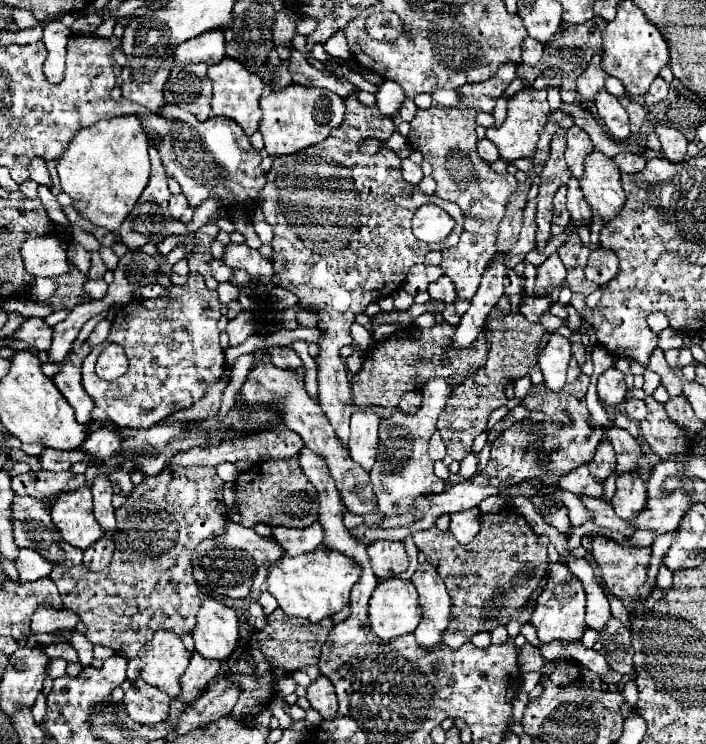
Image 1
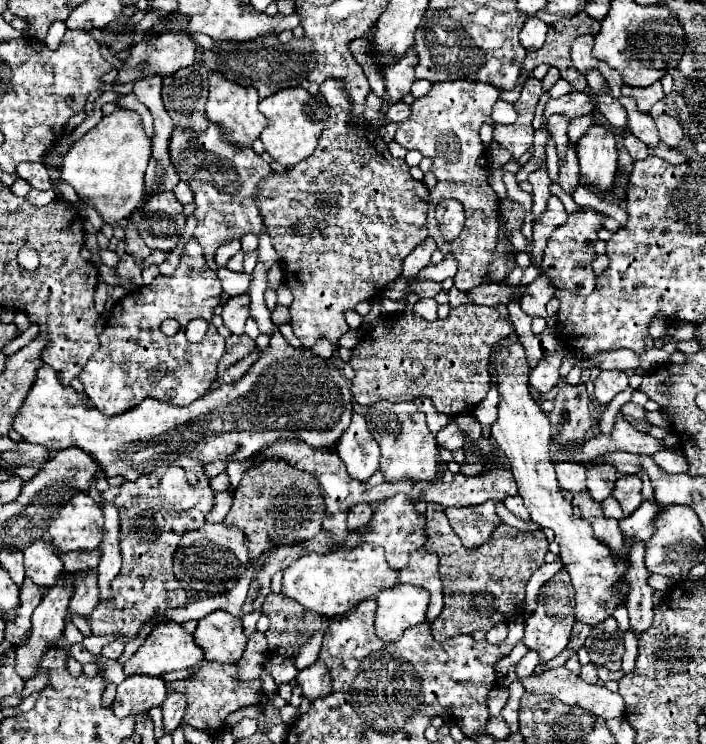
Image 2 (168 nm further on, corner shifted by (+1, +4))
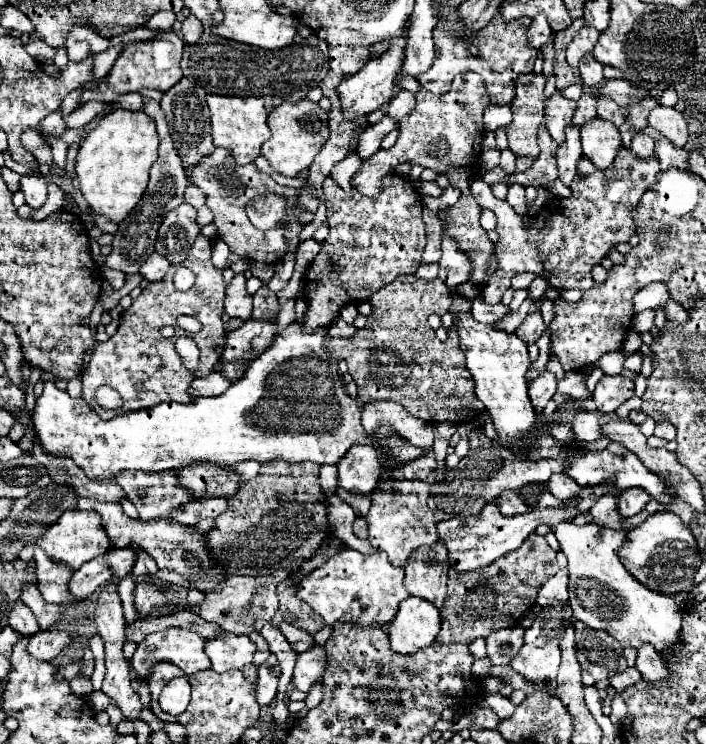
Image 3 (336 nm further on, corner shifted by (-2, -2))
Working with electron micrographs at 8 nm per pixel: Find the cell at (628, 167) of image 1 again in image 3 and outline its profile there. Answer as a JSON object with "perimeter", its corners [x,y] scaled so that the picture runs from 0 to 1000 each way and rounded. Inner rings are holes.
{"perimeter":[[[901,180],[901,183],[895,185],[895,196],[892,196],[892,199],[895,199],[895,204],[904,207],[907,212],[915,212],[915,210],[926,207],[926,185]]]}

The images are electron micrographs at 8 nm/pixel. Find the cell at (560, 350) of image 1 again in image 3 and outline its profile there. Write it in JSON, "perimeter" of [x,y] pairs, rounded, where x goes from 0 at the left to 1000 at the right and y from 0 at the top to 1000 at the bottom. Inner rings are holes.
{"perimeter":[[[771,500],[748,516],[748,535],[759,556],[768,556],[773,540],[788,530],[788,508],[782,500]]]}

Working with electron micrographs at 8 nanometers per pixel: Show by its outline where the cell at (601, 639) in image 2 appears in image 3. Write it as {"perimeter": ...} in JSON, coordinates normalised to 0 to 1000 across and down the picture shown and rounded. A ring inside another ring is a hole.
{"perimeter":[[[816,836],[816,884],[824,901],[841,906],[847,914],[864,911],[887,901],[884,876],[875,860],[864,858],[856,847],[836,847],[830,839]]]}

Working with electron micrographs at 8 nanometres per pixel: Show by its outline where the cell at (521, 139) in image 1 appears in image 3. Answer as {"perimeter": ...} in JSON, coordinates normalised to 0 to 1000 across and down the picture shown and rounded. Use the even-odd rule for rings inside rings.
{"perimeter":[[[739,99],[728,113],[731,129],[722,137],[728,161],[717,169],[717,183],[731,210],[759,212],[765,207],[759,177],[771,164],[771,113],[771,99]]]}

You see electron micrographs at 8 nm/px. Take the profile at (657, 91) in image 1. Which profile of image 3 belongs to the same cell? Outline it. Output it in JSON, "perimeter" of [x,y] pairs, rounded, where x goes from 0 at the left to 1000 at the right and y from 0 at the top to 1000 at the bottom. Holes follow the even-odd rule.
{"perimeter":[[[912,132],[912,134],[907,134],[904,140],[892,142],[890,156],[887,156],[887,167],[892,169],[892,175],[895,175],[895,177],[907,177],[909,172],[915,172],[915,169],[918,169],[915,159],[918,159],[921,148],[929,145],[929,142],[932,142],[932,137],[929,137],[926,132]]]}

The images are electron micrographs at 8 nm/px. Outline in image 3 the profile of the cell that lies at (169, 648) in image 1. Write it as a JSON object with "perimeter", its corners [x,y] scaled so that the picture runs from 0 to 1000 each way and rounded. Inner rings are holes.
{"perimeter":[[[238,844],[229,849],[218,849],[195,866],[195,874],[187,884],[187,895],[195,909],[204,911],[207,901],[212,901],[218,890],[244,890],[255,901],[261,901],[263,909],[269,909],[297,898],[289,866],[292,858],[286,858],[275,847]]]}

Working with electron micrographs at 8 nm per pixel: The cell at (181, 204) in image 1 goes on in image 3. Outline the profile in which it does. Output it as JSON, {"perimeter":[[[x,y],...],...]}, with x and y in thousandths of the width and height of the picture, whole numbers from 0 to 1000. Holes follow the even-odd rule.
{"perimeter":[[[266,247],[266,253],[263,253],[263,272],[266,272],[269,277],[286,280],[286,277],[292,274],[292,266],[289,266],[289,263],[292,263],[292,261],[289,261],[286,255],[280,255],[278,247]]]}

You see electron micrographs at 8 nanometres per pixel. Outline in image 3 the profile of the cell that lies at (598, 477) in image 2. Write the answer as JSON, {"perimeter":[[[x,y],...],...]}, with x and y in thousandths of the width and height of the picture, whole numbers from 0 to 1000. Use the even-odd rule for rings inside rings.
{"perimeter":[[[853,667],[847,675],[839,680],[836,691],[830,691],[833,702],[850,707],[850,710],[864,710],[864,712],[884,712],[881,710],[881,694],[875,691],[873,683],[873,669],[870,667]]]}

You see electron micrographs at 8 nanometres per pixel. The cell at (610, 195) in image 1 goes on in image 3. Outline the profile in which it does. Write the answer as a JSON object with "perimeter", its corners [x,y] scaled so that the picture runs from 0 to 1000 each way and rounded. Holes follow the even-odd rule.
{"perimeter":[[[841,159],[836,164],[830,164],[824,172],[824,199],[827,199],[827,210],[833,215],[839,215],[841,223],[847,226],[861,226],[870,212],[873,204],[878,202],[878,177],[867,164],[858,164],[853,159]]]}

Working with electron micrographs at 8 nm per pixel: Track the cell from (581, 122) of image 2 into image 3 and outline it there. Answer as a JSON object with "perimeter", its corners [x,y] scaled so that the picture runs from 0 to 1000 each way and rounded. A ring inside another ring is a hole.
{"perimeter":[[[833,121],[833,124],[827,124],[827,126],[822,129],[819,145],[816,145],[813,156],[810,156],[810,164],[819,167],[819,169],[824,169],[824,167],[830,167],[836,159],[844,159],[844,126]]]}

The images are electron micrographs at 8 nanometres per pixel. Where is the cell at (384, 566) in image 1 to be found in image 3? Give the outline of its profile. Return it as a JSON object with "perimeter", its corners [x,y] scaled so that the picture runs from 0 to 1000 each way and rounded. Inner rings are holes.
{"perimeter":[[[547,645],[527,661],[527,680],[518,691],[521,726],[533,739],[550,745],[558,761],[575,761],[575,750],[598,731],[615,731],[620,726],[618,699],[606,683],[609,651],[598,645]]]}

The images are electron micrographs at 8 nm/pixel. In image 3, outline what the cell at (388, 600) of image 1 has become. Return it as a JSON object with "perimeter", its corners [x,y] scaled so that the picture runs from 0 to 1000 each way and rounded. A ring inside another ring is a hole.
{"perimeter":[[[575,804],[550,841],[555,874],[564,879],[586,879],[609,868],[623,849],[623,823],[598,804]]]}

